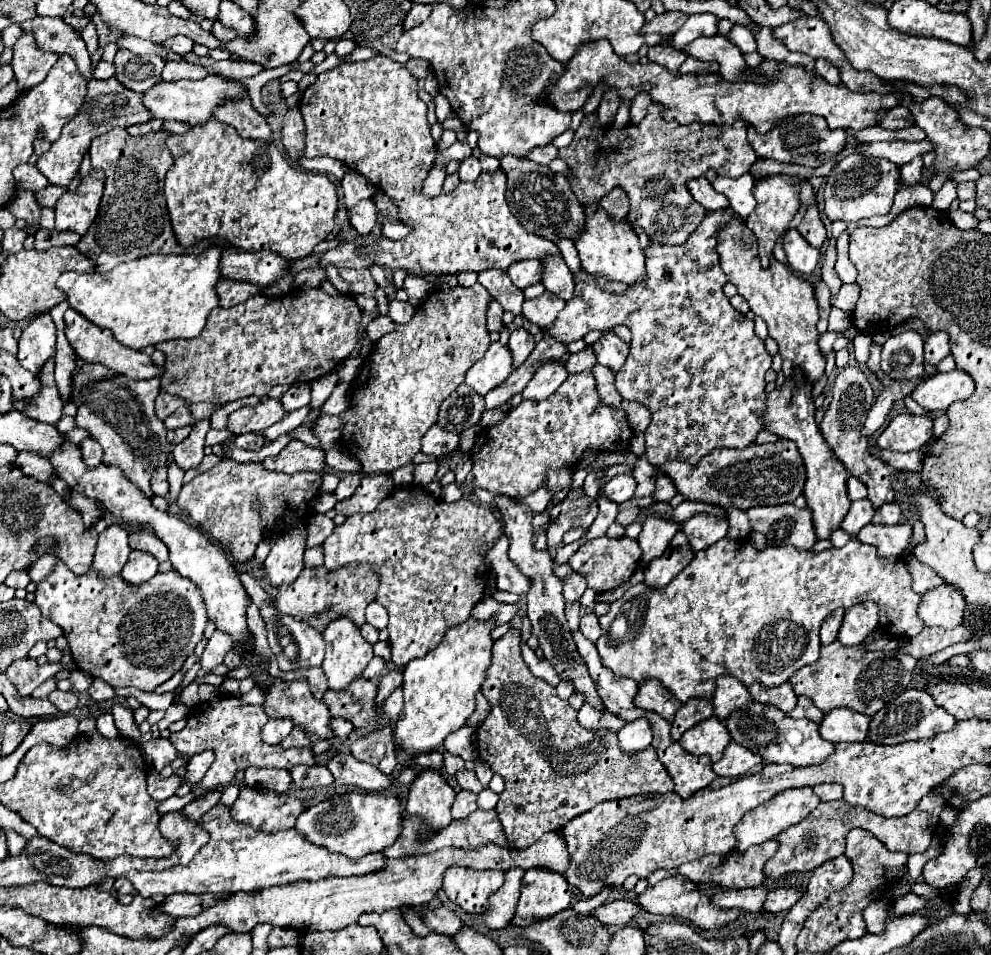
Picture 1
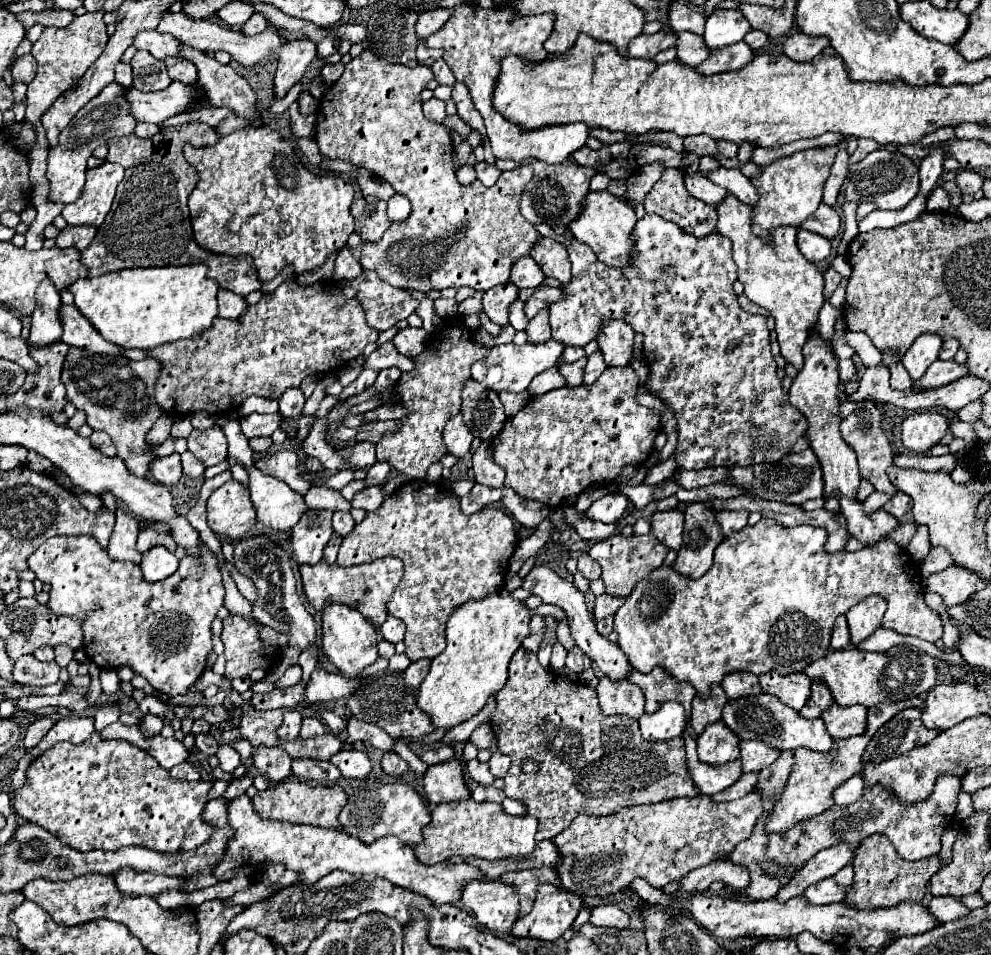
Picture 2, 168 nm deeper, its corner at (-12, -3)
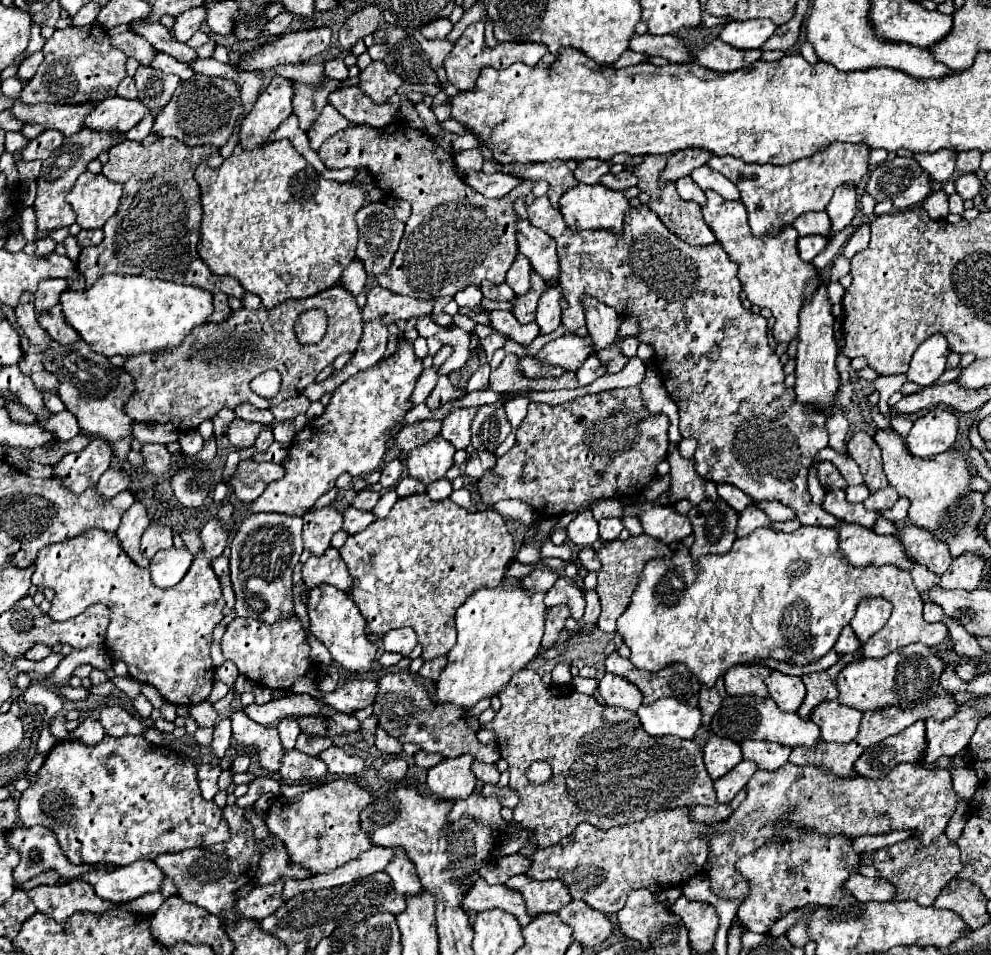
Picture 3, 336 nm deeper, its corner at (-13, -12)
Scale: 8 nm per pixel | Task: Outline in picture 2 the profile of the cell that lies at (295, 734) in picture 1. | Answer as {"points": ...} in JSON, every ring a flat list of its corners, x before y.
{"points":[[305,717,299,739,313,739,313,737,319,737,319,735,325,735,325,733,327,733,327,727,321,723,321,719]]}

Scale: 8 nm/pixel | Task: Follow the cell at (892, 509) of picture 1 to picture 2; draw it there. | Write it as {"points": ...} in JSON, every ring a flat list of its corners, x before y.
{"points":[[897,491,897,495,893,495,883,509,885,509,887,513,895,515,897,519,901,519,901,517,907,513,907,509,909,509,909,497,907,497,905,493]]}

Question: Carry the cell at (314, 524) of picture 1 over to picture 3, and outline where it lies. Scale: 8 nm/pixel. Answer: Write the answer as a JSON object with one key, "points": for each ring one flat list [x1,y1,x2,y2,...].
{"points":[[348,508,344,512,344,530,350,532,350,534,356,534,356,532,362,532,364,528,368,528,372,522,376,520,374,512,368,512,368,510,358,510,358,508]]}

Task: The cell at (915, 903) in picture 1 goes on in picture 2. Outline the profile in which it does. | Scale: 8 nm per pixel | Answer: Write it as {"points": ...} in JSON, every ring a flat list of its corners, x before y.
{"points":[[931,897,931,901,927,903,927,909,939,923,949,923,969,913,969,909,963,907,955,897]]}

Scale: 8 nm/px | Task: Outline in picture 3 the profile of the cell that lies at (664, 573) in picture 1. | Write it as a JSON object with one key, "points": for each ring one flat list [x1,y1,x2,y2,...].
{"points":[[704,500,692,506,688,518,694,528,694,544,690,548,692,560,704,554,726,554,736,540,738,512,724,500]]}

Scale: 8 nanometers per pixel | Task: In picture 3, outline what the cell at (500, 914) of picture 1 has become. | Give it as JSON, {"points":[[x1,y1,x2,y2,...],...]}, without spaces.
{"points":[[526,874,512,876,506,886,520,890,524,894,528,912,542,914,542,912,558,912,562,906,566,906,572,898,568,892,568,886,562,880,534,880]]}

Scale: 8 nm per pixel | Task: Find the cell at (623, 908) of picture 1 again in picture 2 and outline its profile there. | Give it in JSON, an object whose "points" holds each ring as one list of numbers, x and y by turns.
{"points":[[617,905,593,907,589,921,593,921,597,927,615,927,615,929,629,927,629,915,621,911]]}

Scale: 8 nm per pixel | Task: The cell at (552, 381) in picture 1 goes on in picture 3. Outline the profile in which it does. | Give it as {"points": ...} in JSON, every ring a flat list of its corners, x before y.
{"points":[[594,354,594,356,590,356,590,358,580,366,580,370,576,372,576,378,578,378,578,384,580,384,580,386,586,386,586,384,594,382,596,378,600,378,604,372,606,372,606,368,602,366,600,358]]}

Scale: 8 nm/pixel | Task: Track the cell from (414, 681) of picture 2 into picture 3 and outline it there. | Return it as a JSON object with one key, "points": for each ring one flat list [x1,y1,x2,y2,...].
{"points":[[440,656,440,658,434,658,434,660,428,660,428,662,424,662,424,666,420,668,420,676,422,678,426,678,426,680,436,680,438,676,440,676,440,672,444,670,444,666,446,666,446,656]]}

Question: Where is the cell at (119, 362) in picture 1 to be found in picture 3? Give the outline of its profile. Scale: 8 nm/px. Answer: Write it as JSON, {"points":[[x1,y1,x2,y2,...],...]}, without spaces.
{"points":[[56,304,52,306,48,312,40,312,38,314,38,324,48,332,48,336,52,340,58,340,60,344,72,344,74,340,80,340,72,328,66,324,64,316,62,316,62,306]]}

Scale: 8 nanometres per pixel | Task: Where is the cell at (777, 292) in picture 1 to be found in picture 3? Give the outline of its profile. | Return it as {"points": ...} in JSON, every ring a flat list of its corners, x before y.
{"points":[[706,190,706,204,702,206,702,214,718,242,730,256,730,260,738,264,738,278,742,282,742,290,748,294,748,300,772,312,772,332,778,344,792,342,792,338,798,332,798,314,804,296,808,296,814,290,814,280,818,276,818,270,798,256,798,232,792,226,784,226,776,236,752,236,744,204,726,200,714,190]]}

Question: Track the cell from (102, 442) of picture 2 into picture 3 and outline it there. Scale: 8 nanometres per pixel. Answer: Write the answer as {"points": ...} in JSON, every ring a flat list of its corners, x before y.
{"points":[[94,438,82,452,64,456,64,460,54,466,54,476,62,478,70,490,80,494,100,480,110,462,112,446,102,438]]}

